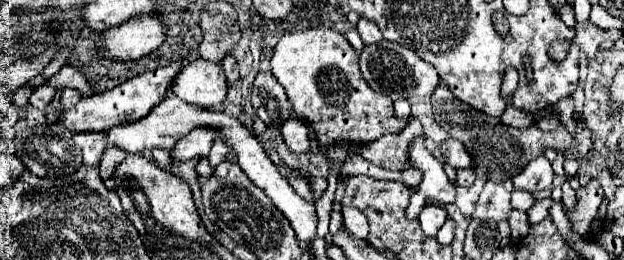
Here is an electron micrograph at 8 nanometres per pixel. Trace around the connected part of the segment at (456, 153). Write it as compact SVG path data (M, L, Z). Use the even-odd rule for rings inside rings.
M445 140L441 146L441 154L443 154L443 160L453 166L453 168L471 168L471 156L467 154L465 146L459 142L459 140Z

